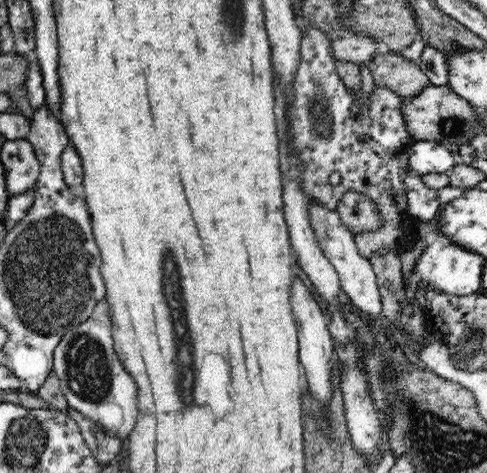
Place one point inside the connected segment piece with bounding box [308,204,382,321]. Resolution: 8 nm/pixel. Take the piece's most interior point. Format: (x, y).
(357, 278)

